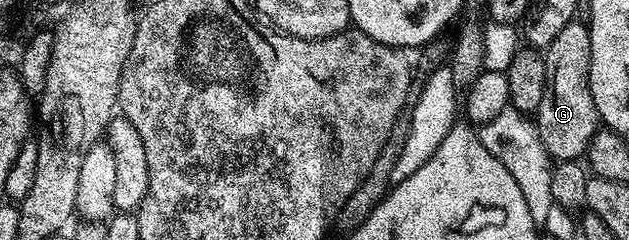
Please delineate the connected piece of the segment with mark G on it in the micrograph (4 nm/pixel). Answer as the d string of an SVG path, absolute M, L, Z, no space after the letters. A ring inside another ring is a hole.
M572 21L569 25L565 25L565 29L561 29L561 33L557 33L557 37L553 37L553 41L545 49L545 58L547 60L547 70L549 72L547 80L545 81L545 97L541 97L541 105L537 112L537 126L539 129L539 136L545 145L545 149L551 154L552 160L555 161L579 161L587 154L587 146L596 131L600 130L601 120L597 109L593 105L593 93L589 89L589 65L591 64L591 29L586 22Z

